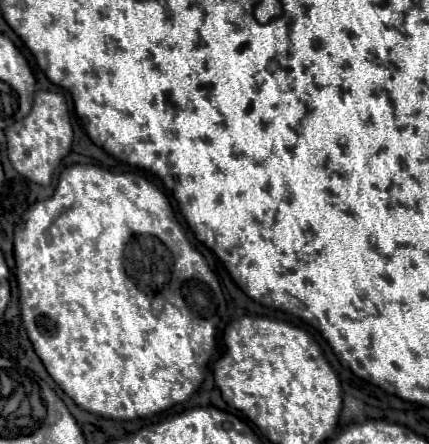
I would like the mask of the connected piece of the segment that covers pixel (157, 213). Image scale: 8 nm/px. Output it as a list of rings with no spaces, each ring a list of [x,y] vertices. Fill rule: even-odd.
[[[71,165],[59,175],[57,189],[53,197],[37,201],[27,211],[23,223],[15,229],[13,254],[19,283],[19,307],[21,319],[27,329],[27,335],[33,343],[35,353],[43,361],[47,373],[53,381],[85,411],[107,419],[121,419],[131,421],[139,417],[151,417],[161,413],[177,403],[183,403],[199,389],[203,383],[205,367],[215,351],[217,345],[217,323],[221,319],[223,307],[223,293],[215,273],[209,269],[205,257],[188,240],[180,223],[177,223],[175,213],[166,194],[147,177],[139,173],[116,173],[108,169],[101,169],[95,165]]]

